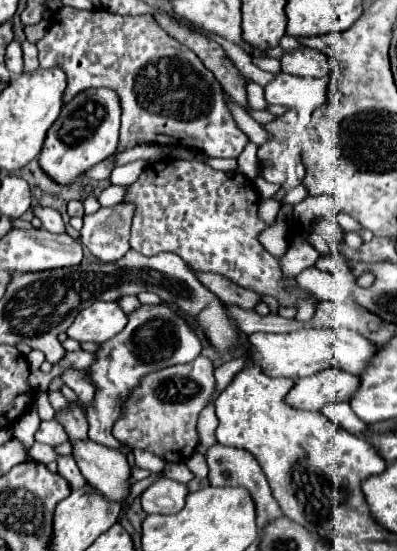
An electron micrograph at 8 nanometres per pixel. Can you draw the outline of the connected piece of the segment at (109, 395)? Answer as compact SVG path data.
M140 306L128 318L130 320L126 324L126 330L122 330L110 342L102 344L102 348L98 350L98 360L90 368L92 382L96 384L96 402L94 408L88 406L86 414L90 422L90 440L106 448L116 448L122 454L128 454L130 448L112 436L112 426L120 416L120 406L130 390L140 382L144 374L174 364L186 364L194 360L202 350L200 338L170 306Z

